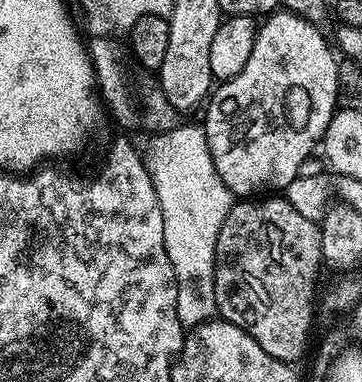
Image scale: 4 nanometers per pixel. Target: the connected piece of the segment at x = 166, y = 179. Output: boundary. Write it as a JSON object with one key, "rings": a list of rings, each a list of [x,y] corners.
{"rings":[[[200,123],[180,124],[158,131],[154,135],[157,137],[150,142],[149,149],[144,149],[143,159],[155,186],[159,206],[163,210],[163,242],[167,246],[167,258],[171,258],[171,266],[177,279],[175,310],[179,314],[182,328],[192,330],[218,315],[215,302],[217,239],[219,230],[223,230],[223,222],[227,222],[227,214],[231,214],[235,197],[231,190],[227,190],[223,178],[219,178],[219,170],[215,170],[204,127]]]}

